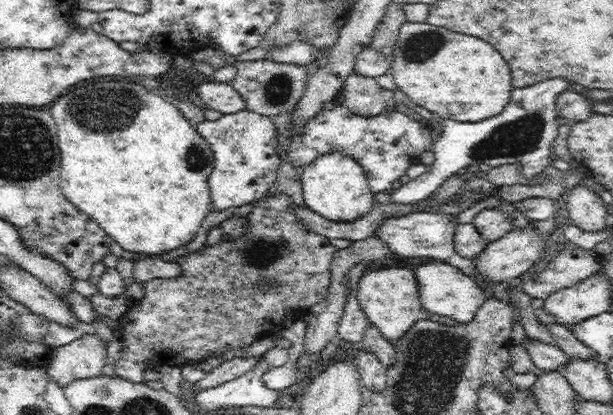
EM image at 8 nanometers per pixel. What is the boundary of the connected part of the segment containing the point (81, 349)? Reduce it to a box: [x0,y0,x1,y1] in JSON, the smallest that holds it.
[45,332,106,388]

